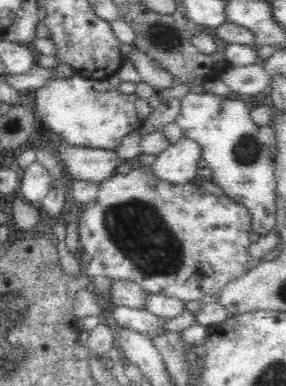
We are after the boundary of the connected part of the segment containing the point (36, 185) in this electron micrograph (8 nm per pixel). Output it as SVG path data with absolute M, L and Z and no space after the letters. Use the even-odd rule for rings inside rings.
M35 160L20 174L18 191L23 195L23 201L39 208L52 186L49 172Z

